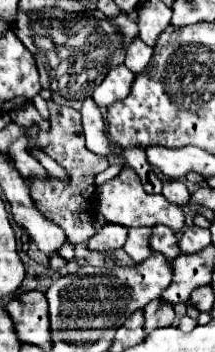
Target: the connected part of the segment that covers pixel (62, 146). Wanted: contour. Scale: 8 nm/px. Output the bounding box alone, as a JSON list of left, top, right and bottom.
[31,101,109,245]

